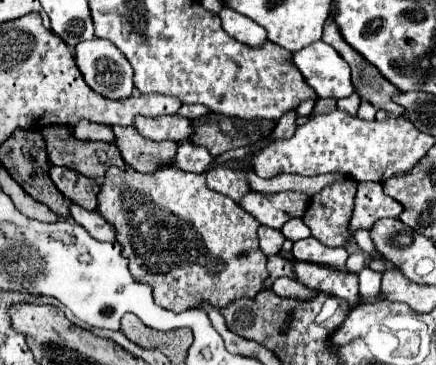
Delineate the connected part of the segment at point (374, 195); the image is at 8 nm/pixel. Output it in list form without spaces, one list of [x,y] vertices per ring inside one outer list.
[[[358,183],[354,215],[350,219],[350,231],[370,229],[374,221],[382,217],[398,217],[402,205],[384,195],[382,183]]]

